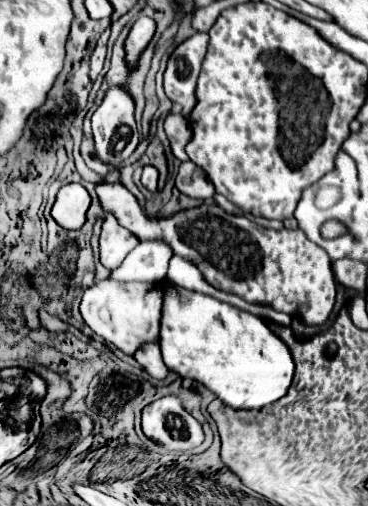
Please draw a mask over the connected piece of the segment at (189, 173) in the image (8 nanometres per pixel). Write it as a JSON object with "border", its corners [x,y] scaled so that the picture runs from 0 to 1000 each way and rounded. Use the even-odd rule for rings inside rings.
{"border":[[[519,316],[492,320],[486,340],[476,348],[476,368],[503,387],[541,391],[541,395],[568,395],[579,387],[579,379],[584,379],[579,364],[568,364],[563,344],[541,328],[530,328]]]}

